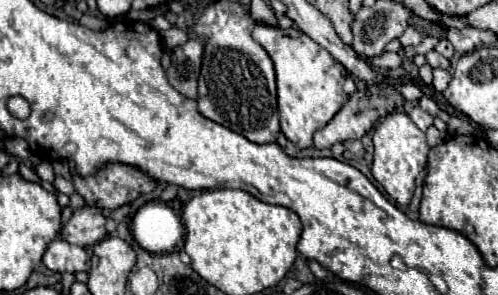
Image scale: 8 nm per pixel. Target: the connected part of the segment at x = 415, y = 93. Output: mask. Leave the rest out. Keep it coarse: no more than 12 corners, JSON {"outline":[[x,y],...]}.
{"outline":[[397,84],[397,88],[411,102],[417,102],[423,92],[413,84]]}

